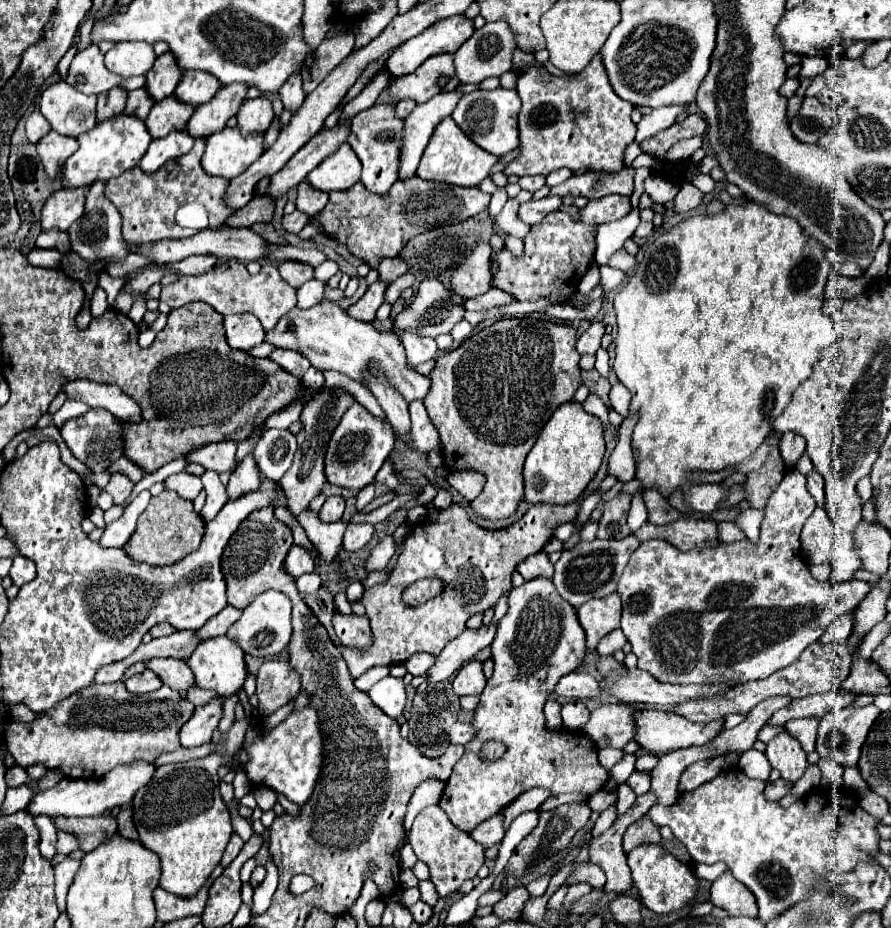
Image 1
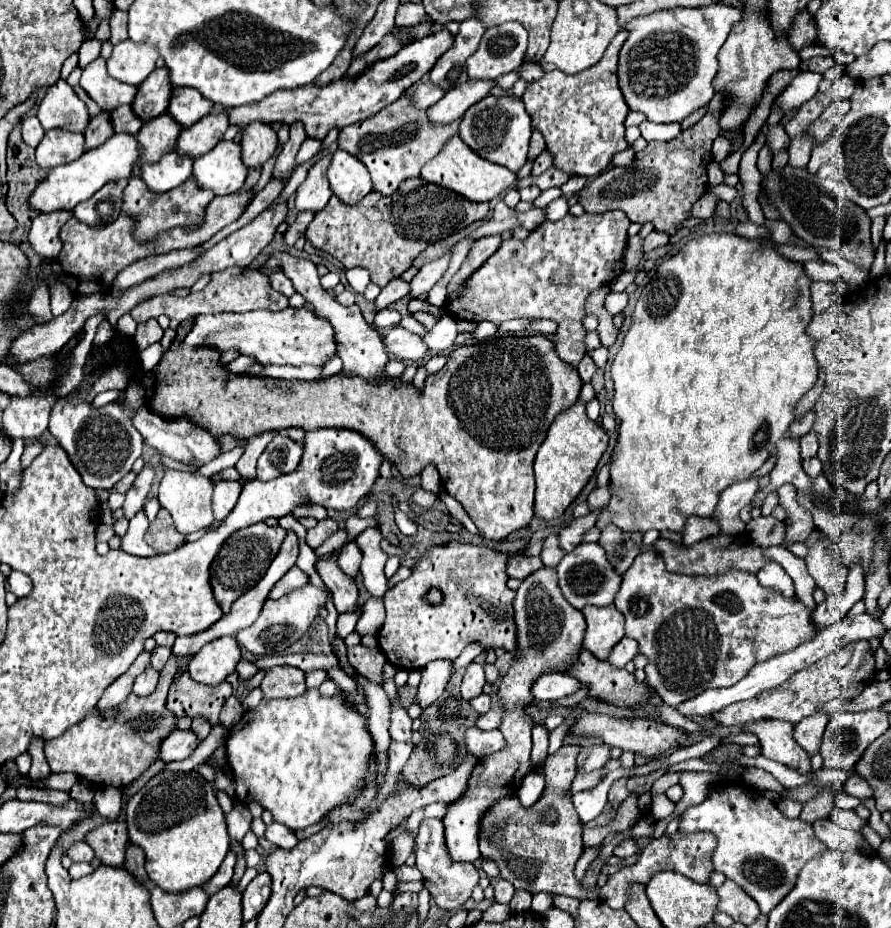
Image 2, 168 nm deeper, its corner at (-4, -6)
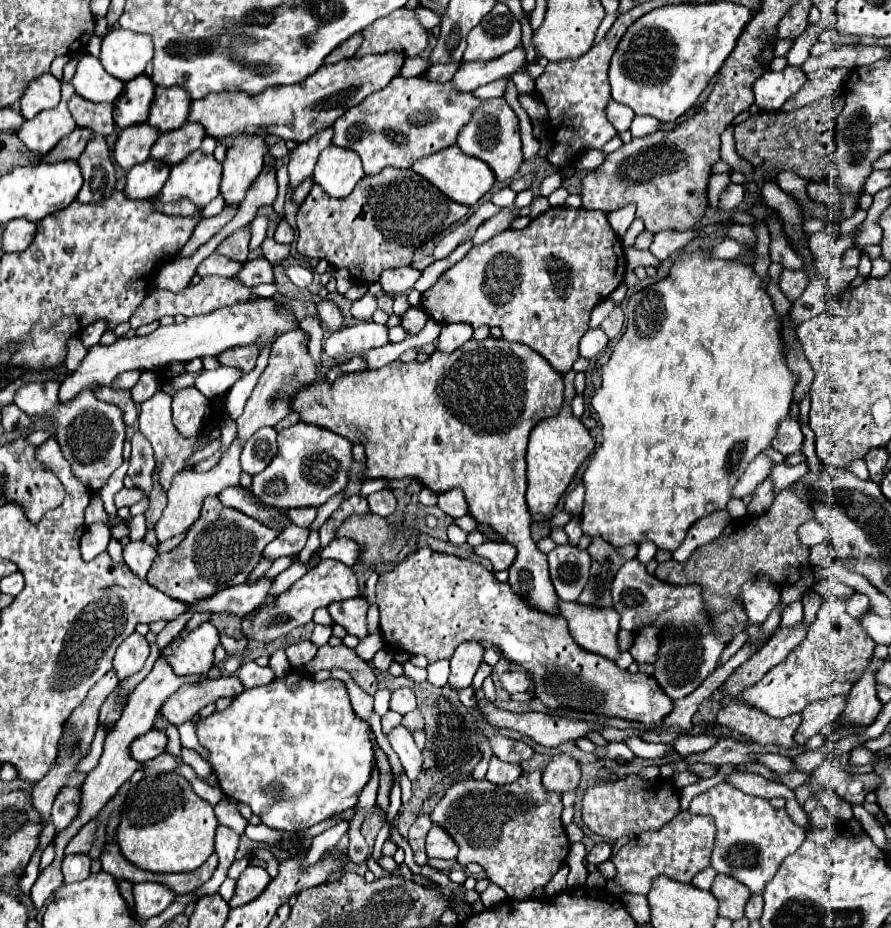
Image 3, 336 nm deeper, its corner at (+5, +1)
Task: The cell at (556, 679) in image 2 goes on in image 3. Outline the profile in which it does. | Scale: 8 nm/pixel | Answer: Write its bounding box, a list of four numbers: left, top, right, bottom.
[501,670,533,692]

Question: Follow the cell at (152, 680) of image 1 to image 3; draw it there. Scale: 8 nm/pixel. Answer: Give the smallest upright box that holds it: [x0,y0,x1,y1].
[113,632,149,680]

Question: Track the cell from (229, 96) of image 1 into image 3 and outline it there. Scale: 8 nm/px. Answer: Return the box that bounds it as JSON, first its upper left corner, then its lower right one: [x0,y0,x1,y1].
[151,122,205,166]

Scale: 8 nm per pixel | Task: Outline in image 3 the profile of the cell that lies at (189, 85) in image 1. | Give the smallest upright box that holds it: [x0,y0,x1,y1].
[149,86,189,132]

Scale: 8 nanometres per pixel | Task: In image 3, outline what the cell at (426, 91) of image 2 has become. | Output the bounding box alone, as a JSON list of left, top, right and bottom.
[423,64,461,82]

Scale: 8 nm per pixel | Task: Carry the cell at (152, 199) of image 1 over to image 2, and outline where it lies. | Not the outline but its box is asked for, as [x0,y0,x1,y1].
[122,177,214,241]

